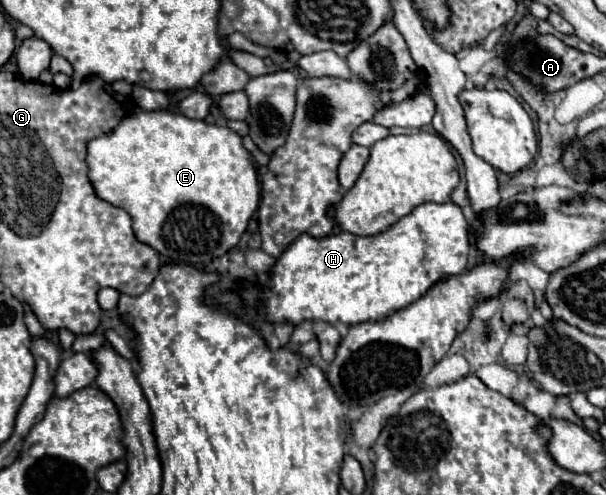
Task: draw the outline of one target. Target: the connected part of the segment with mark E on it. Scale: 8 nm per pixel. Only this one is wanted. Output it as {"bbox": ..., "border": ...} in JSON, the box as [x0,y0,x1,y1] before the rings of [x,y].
{"bbox":[86,109,260,267],"border":[[[134,109],[134,113],[126,115],[116,129],[112,129],[106,135],[100,135],[96,139],[92,139],[88,143],[88,157],[86,163],[90,167],[90,181],[96,189],[96,195],[124,211],[130,213],[132,221],[134,221],[134,235],[138,241],[154,247],[160,255],[164,255],[166,259],[174,261],[174,263],[190,263],[194,267],[206,267],[212,259],[222,257],[224,253],[228,253],[232,247],[238,245],[242,233],[248,227],[248,219],[252,217],[252,213],[258,209],[258,201],[260,201],[260,183],[258,183],[258,175],[256,169],[250,161],[250,153],[244,149],[242,145],[242,137],[232,131],[230,127],[218,127],[218,125],[208,125],[206,121],[198,121],[198,119],[188,119],[182,113],[174,113],[174,111],[140,111]]]}

